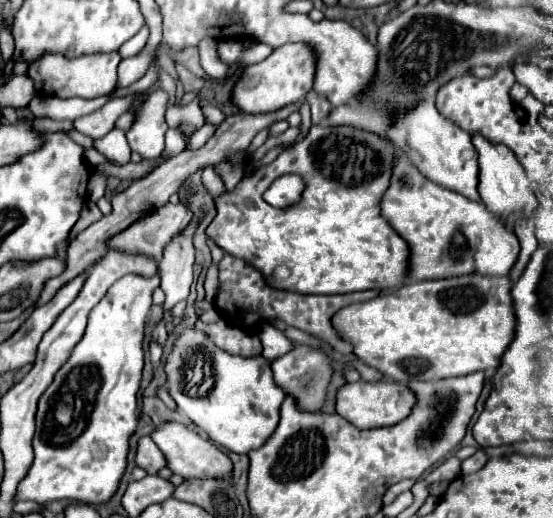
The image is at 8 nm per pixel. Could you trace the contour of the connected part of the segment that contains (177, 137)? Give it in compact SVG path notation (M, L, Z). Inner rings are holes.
M168 130L168 144L164 154L172 156L172 154L180 154L184 150L184 136L178 130Z

